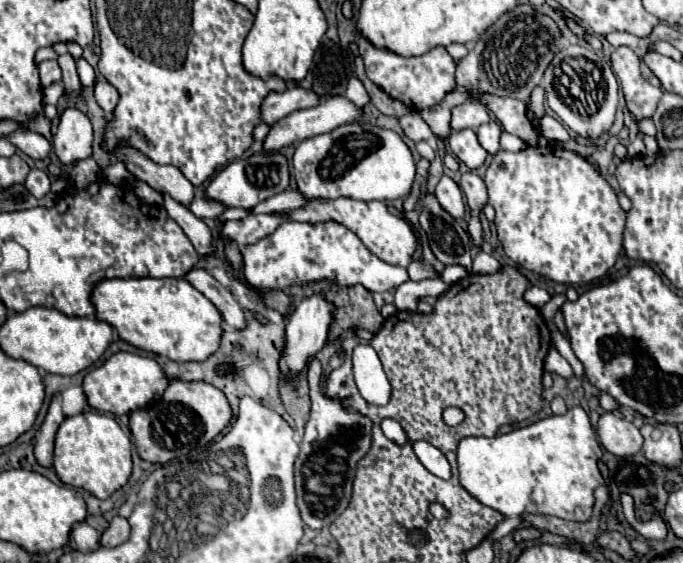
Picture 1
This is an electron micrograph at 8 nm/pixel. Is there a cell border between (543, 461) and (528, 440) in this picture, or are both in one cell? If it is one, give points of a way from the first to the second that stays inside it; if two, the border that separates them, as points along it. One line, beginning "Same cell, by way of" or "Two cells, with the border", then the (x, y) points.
Same cell, by way of (534, 450)

